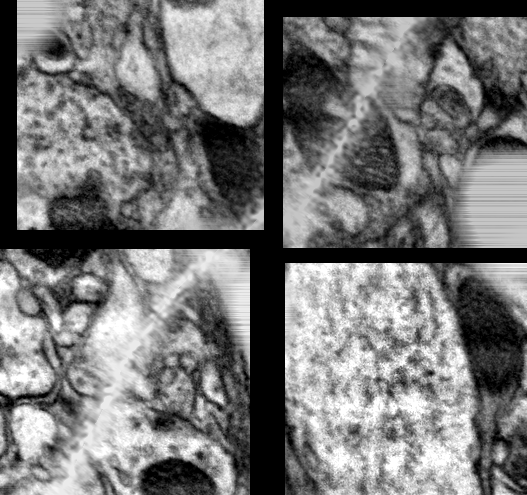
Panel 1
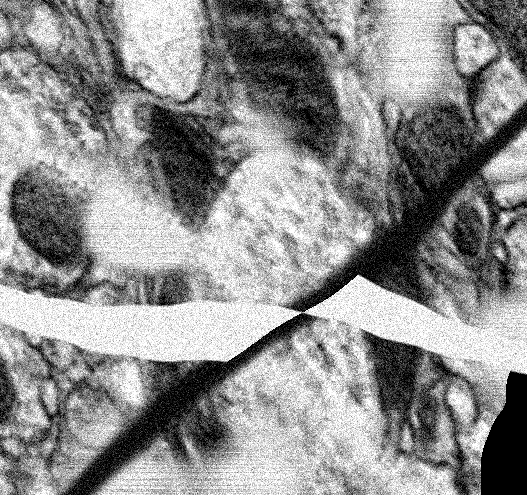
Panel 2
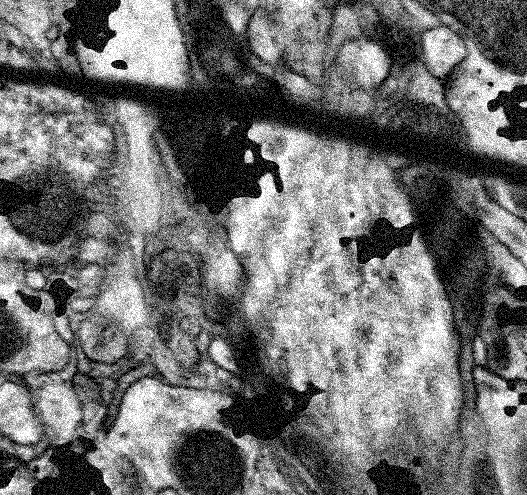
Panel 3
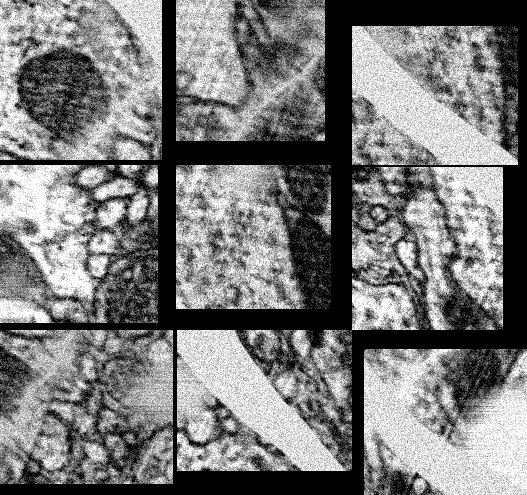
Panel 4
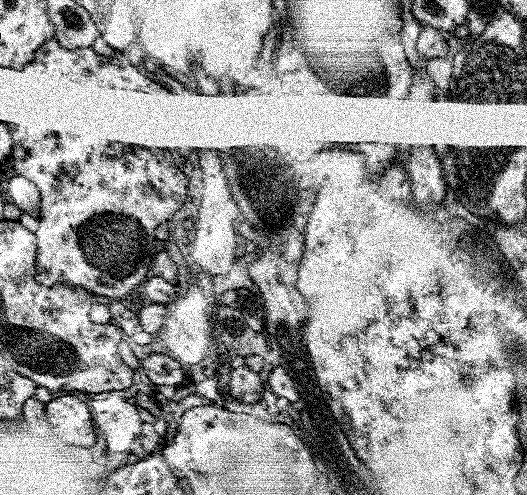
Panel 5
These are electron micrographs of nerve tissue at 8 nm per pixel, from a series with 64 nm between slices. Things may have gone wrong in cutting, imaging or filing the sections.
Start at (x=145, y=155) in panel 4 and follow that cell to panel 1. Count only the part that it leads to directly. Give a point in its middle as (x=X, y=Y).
(x=76, y=316)

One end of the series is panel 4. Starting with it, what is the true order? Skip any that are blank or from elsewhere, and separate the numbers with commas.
4, 2, 3, 5, 1

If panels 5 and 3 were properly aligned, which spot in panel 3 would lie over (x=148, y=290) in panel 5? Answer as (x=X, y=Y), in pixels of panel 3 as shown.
(x=79, y=251)

